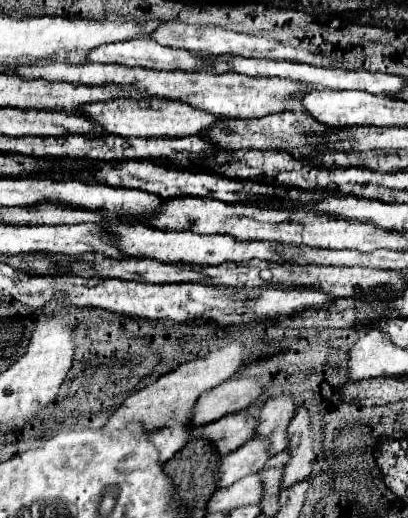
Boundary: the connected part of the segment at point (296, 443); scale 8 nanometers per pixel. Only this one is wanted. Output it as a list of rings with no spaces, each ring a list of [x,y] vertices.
[[[298,408],[288,428],[292,460],[288,462],[288,468],[284,468],[284,486],[296,484],[296,480],[304,480],[312,472],[312,436],[314,434],[310,424],[312,424],[310,410]]]

